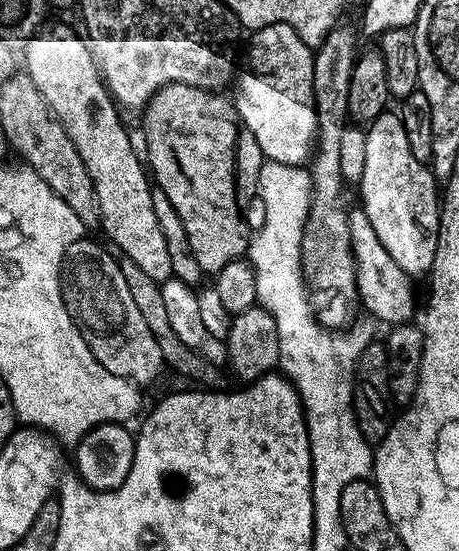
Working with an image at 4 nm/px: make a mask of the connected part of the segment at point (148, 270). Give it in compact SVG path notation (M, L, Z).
M43 32L33 37L23 56L21 52L22 63L23 60L27 63L25 74L33 86L41 90L51 114L61 122L77 154L81 154L85 170L89 170L99 207L101 232L120 248L123 256L133 258L149 278L160 282L172 279L165 234L161 234L157 214L153 214L153 184L148 169L131 145L131 136L119 117L120 109L103 83L88 41L79 36Z

